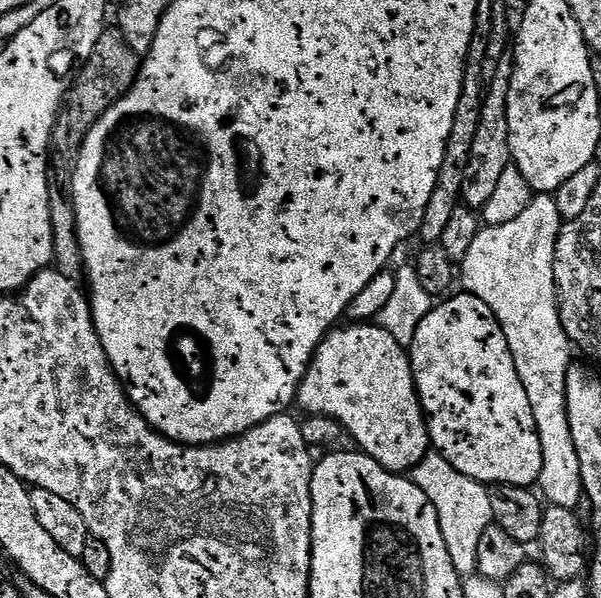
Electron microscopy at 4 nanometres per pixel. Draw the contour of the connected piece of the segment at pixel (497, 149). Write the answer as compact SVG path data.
M506 48L498 60L492 80L485 94L481 106L480 125L476 130L476 137L472 142L472 153L469 156L467 171L461 189L463 205L471 209L481 210L486 206L491 196L496 192L497 183L504 170L512 164L511 144L508 140L507 102L508 90L511 87L511 76L514 71L514 51Z

